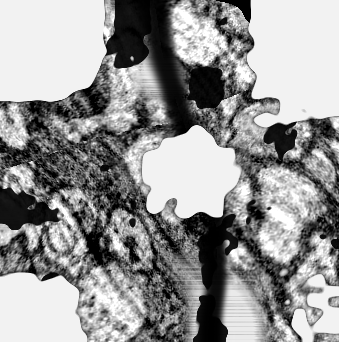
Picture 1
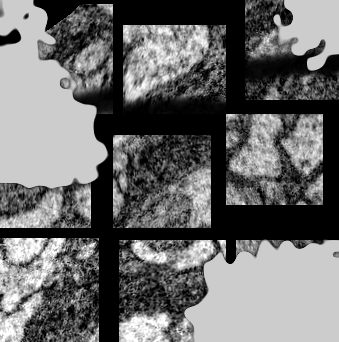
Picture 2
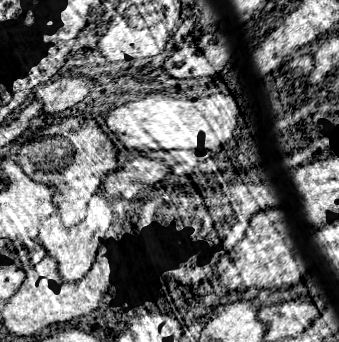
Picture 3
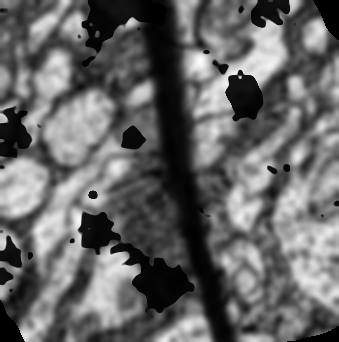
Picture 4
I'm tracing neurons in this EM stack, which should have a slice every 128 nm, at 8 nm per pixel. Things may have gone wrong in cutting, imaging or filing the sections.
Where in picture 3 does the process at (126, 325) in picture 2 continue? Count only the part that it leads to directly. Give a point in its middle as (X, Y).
(154, 339)

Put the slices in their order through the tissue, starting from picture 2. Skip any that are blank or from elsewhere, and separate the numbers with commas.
2, 1, 3, 4

